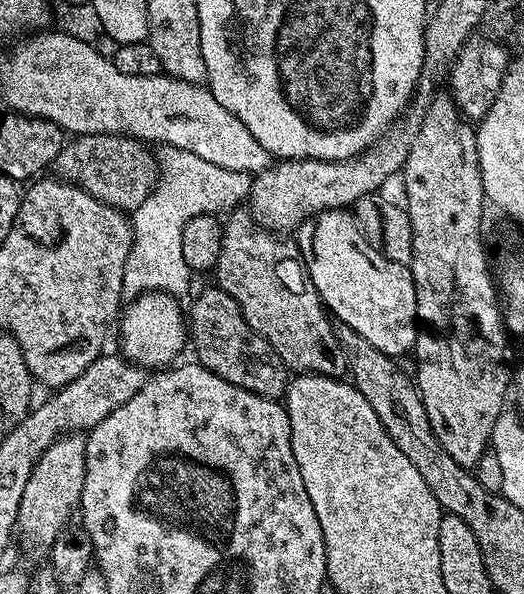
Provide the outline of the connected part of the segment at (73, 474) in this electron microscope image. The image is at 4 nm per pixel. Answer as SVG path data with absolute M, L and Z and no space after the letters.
M82 435L59 437L40 455L28 483L24 486L24 495L20 499L17 532L34 549L49 550L59 533L67 528L70 516L75 516L84 491L84 471L86 470L86 438Z

